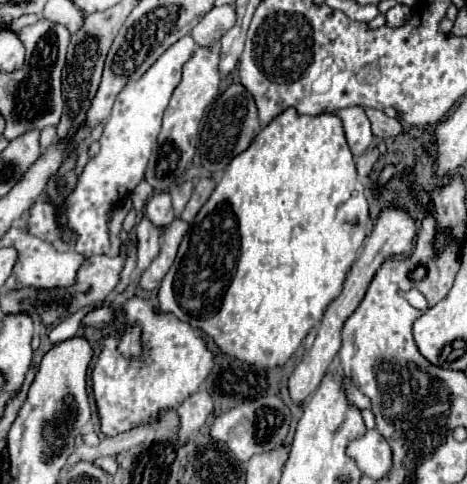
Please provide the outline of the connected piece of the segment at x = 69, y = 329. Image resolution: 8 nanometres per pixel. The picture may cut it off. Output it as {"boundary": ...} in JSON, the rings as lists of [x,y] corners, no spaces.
{"boundary":[[[81,309],[81,311],[77,311],[75,315],[71,315],[69,319],[61,321],[57,327],[53,327],[53,331],[51,331],[51,341],[57,343],[57,341],[71,339],[71,337],[77,333],[77,329],[79,329],[83,317],[85,317],[89,311],[91,311],[91,309]]]}

